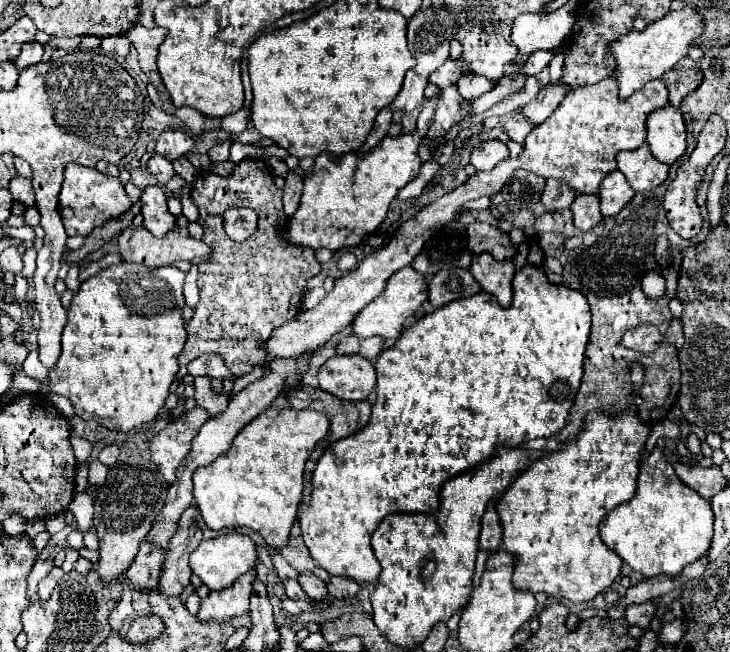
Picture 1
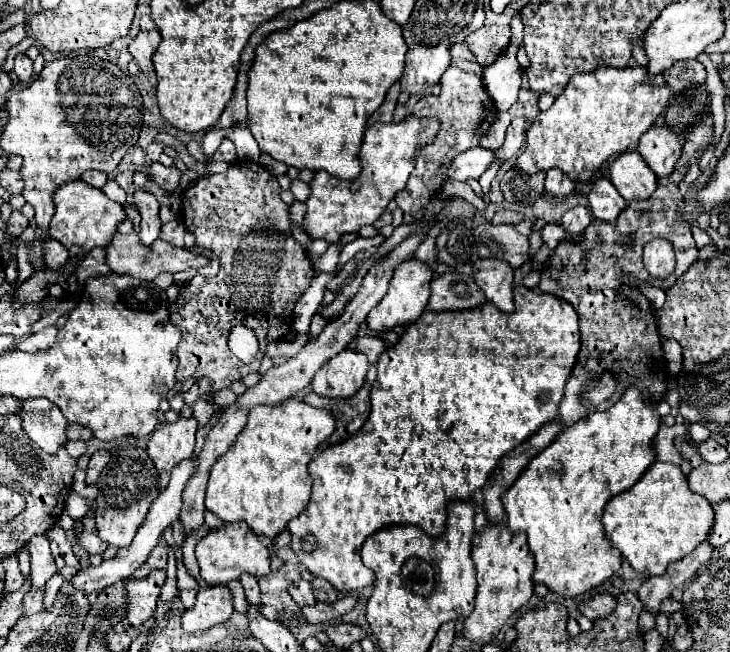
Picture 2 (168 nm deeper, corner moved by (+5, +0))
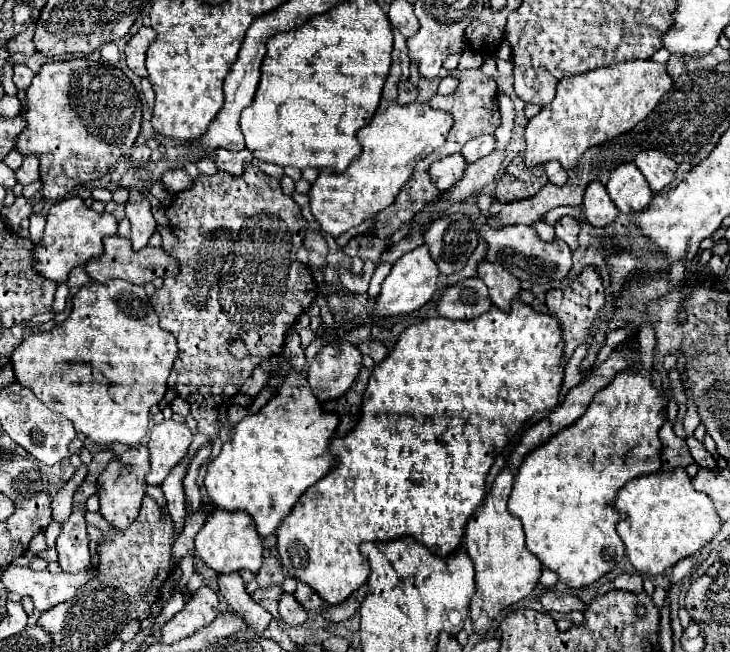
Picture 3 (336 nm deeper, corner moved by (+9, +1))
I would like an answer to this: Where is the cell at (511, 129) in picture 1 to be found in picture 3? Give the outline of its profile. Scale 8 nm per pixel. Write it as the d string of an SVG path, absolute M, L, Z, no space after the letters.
M482 135L482 137L476 137L472 139L460 153L466 157L466 163L474 163L486 155L490 155L494 151L494 137L492 135Z

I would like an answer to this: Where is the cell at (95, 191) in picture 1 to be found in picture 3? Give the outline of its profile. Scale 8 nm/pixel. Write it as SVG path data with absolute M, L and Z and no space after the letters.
M68 197L48 209L46 227L38 245L34 245L34 271L54 283L66 283L68 273L74 267L88 263L104 253L102 239L116 235L118 223L110 213L96 213L84 205L80 197Z

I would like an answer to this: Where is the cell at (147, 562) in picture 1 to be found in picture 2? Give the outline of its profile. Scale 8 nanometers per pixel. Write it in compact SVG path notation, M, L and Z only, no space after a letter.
M152 570L144 578L126 578L126 598L128 598L128 624L140 626L144 620L152 618L156 610L156 598L160 586L166 580L164 570Z

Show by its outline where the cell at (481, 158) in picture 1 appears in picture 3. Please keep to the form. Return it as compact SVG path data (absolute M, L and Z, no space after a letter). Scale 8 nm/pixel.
M454 153L450 157L444 157L436 163L432 163L428 173L430 173L432 183L438 187L438 191L444 193L446 189L452 189L462 179L464 169L466 169L464 157L460 153Z

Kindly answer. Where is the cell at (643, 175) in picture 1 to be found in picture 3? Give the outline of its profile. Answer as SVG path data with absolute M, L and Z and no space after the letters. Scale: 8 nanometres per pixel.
M634 163L618 165L612 171L606 189L610 189L608 195L614 201L614 205L620 209L620 213L642 211L648 207L652 199L652 191Z

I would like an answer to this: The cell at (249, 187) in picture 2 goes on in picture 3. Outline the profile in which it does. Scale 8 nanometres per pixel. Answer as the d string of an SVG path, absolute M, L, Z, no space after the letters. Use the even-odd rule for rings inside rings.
M248 165L242 177L224 171L218 171L216 175L200 175L192 189L174 195L166 217L172 233L178 237L170 255L178 261L182 271L174 283L164 283L150 301L160 317L160 327L176 337L180 349L168 377L168 389L176 391L178 397L190 403L190 413L198 421L198 433L208 435L214 441L220 431L220 405L240 391L242 383L262 361L280 355L288 329L318 297L318 285L312 279L310 269L296 259L308 223L294 199L282 193L280 181L262 173L256 165ZM218 287L224 287L226 293L218 293ZM234 339L244 341L248 349L244 359L236 359L230 353L228 343ZM224 385L234 387L234 391L220 391Z

